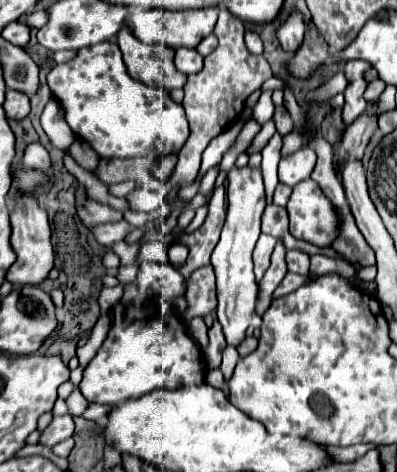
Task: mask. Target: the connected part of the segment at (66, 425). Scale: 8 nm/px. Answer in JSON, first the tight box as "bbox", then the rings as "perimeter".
{"bbox":[38,416,74,446],"perimeter":[[[56,416],[52,418],[52,422],[48,424],[48,428],[40,434],[38,444],[42,446],[54,446],[66,438],[70,438],[74,434],[74,420],[70,416]]]}

